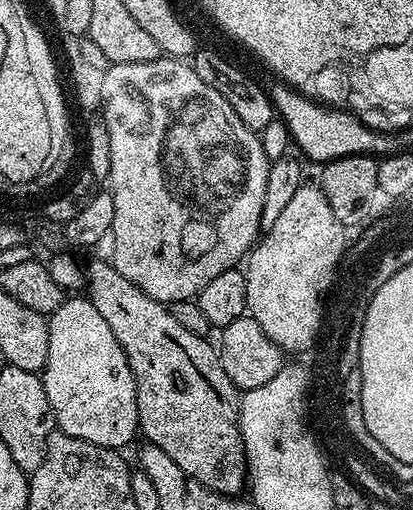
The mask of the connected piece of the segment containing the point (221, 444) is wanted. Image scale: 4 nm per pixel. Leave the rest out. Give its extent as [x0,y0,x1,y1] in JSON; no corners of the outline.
[85,260,248,494]

